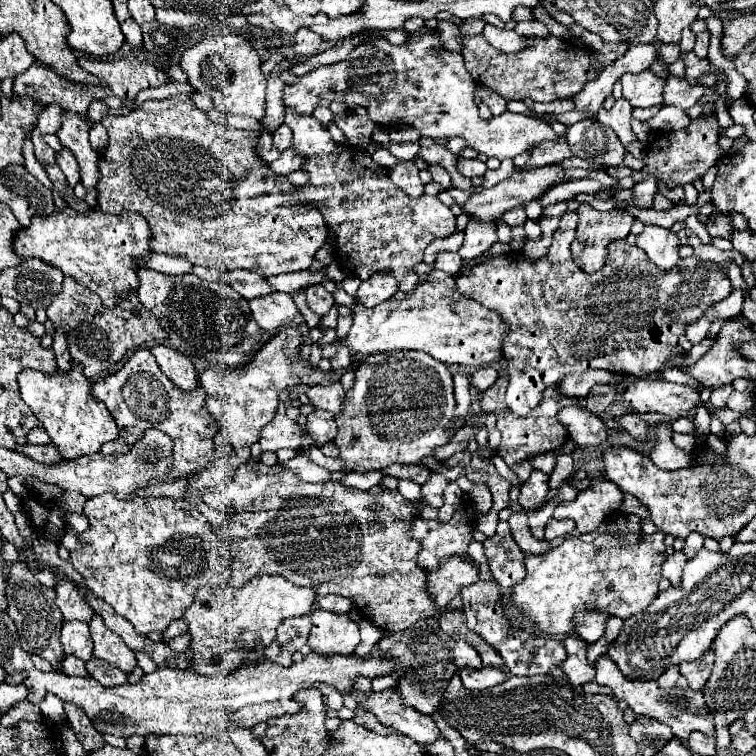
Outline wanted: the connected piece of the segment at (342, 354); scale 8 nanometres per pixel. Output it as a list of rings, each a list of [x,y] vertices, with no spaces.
[[[341,347],[341,349],[337,351],[337,355],[331,359],[331,365],[333,365],[333,369],[347,367],[349,363],[351,363],[351,353],[347,351],[347,347]]]

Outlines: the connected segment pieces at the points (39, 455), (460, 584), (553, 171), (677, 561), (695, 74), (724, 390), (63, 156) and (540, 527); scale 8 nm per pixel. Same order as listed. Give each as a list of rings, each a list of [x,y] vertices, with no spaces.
[[[25,443],[23,447],[19,447],[19,449],[15,449],[15,451],[27,455],[27,457],[39,461],[39,463],[59,463],[59,461],[63,461],[63,459],[59,457],[59,451],[57,451],[55,445],[51,445],[51,443],[49,443],[49,445],[29,445],[29,443]]]
[[[469,555],[463,557],[447,557],[439,567],[427,575],[429,593],[439,607],[447,605],[463,587],[475,583],[479,579],[479,569],[471,561]]]
[[[545,165],[545,167],[539,167],[539,169],[531,169],[531,171],[517,171],[513,173],[509,179],[501,181],[499,185],[491,187],[491,189],[483,189],[483,191],[477,191],[475,195],[471,195],[463,205],[461,205],[461,211],[469,217],[469,219],[483,219],[483,221],[489,221],[489,219],[499,219],[505,211],[513,209],[513,207],[519,207],[519,205],[527,205],[529,201],[537,199],[539,195],[543,195],[553,183],[557,181],[567,181],[565,173],[561,167],[557,165]]]
[[[683,551],[669,555],[667,561],[663,563],[663,577],[667,577],[673,587],[681,587],[681,573],[683,573],[685,563],[687,563],[687,557]]]
[[[693,51],[683,53],[683,55],[681,55],[681,61],[683,61],[683,65],[685,65],[685,79],[687,79],[691,85],[697,85],[697,83],[699,83],[699,77],[711,71],[709,61],[707,61],[707,59],[699,59]]]
[[[721,385],[719,389],[713,391],[711,395],[711,407],[723,407],[725,399],[733,393],[733,385]]]
[[[63,149],[63,151],[57,155],[57,165],[59,165],[61,171],[65,173],[67,183],[69,183],[71,187],[75,187],[75,185],[79,183],[79,165],[77,165],[73,153],[67,151],[67,149]]]
[[[555,495],[553,499],[549,499],[549,503],[529,515],[529,528],[532,529],[532,534],[535,537],[539,537],[539,540],[544,539],[544,529],[549,519],[552,518],[553,509],[559,501],[561,501],[561,497]]]

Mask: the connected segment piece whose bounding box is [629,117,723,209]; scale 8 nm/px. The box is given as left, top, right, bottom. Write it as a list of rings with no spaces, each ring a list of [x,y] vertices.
[[[697,117],[681,131],[669,131],[669,133],[655,135],[649,143],[649,153],[647,153],[643,169],[631,175],[635,185],[633,185],[633,201],[629,205],[637,209],[651,209],[653,197],[659,193],[659,185],[657,185],[659,181],[665,183],[667,189],[693,183],[709,167],[713,167],[721,155],[723,155],[723,149],[719,147],[717,117]]]

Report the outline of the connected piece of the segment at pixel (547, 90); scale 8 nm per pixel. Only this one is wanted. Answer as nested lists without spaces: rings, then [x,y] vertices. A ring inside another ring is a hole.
[[[483,35],[473,37],[459,37],[463,43],[461,55],[465,59],[465,67],[479,85],[489,85],[507,101],[523,101],[533,99],[539,103],[549,103],[557,99],[571,99],[579,95],[587,81],[595,81],[601,71],[611,65],[615,59],[625,55],[629,49],[627,43],[605,43],[601,51],[591,51],[585,45],[575,45],[563,41],[559,37],[529,39],[527,49],[519,53],[501,53]],[[599,67],[599,69],[597,69]]]

